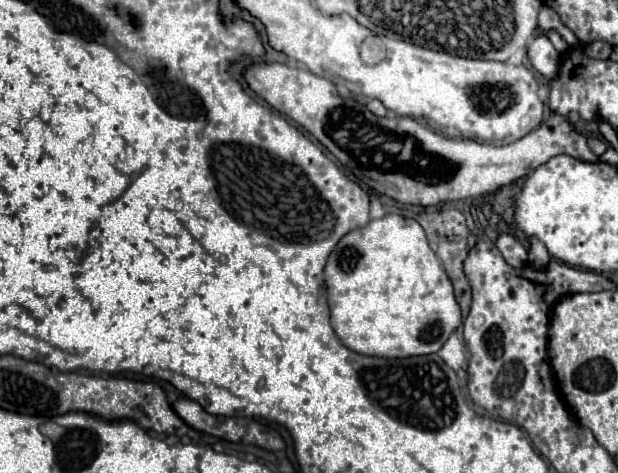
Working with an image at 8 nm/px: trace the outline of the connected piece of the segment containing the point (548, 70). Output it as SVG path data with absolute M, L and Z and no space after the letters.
M537 35L531 39L531 43L527 45L527 59L545 79L553 79L557 75L559 53L545 35Z

